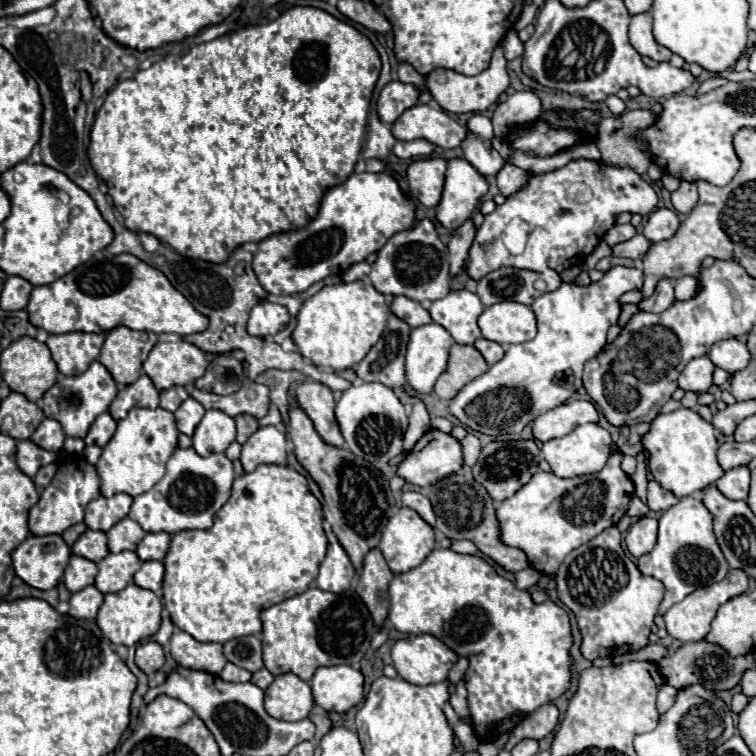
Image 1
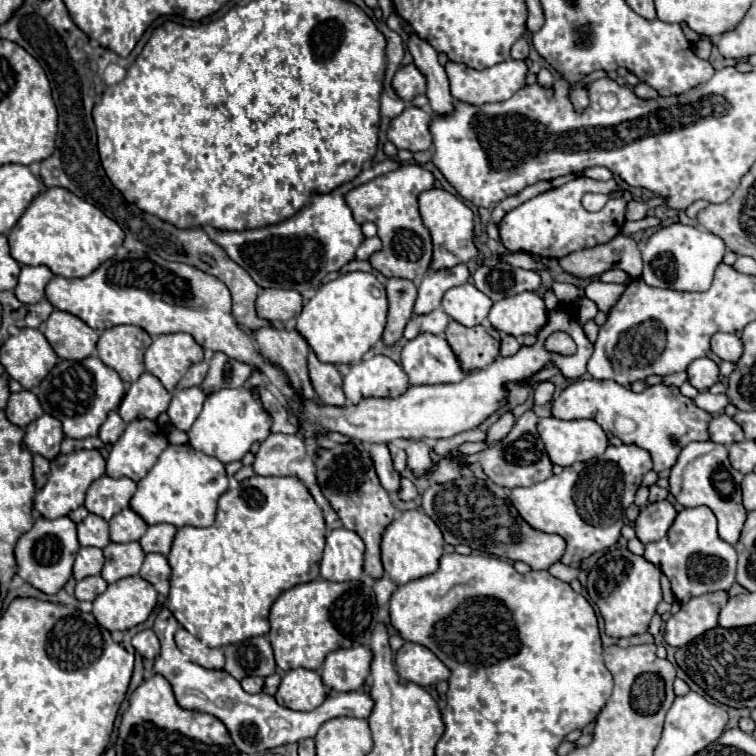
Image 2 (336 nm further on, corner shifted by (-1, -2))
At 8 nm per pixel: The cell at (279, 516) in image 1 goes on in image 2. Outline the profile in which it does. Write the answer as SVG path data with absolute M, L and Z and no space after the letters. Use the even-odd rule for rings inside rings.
M253 475L253 477L241 481L239 485L235 485L233 489L229 489L229 491L225 491L221 495L219 509L217 509L217 519L215 519L215 523L211 527L195 529L191 525L185 525L185 527L177 529L177 535L173 539L171 553L169 553L171 591L169 591L169 597L167 597L167 607L171 609L171 613L179 621L179 625L185 627L197 639L201 639L207 647L223 647L223 645L239 643L239 641L249 639L249 637L267 635L269 633L269 621L267 619L269 619L269 609L271 609L273 601L283 591L295 587L299 583L315 581L319 577L319 561L321 561L323 547L325 547L325 519L323 519L323 513L321 513L319 505L315 503L311 493L307 491L307 487L297 477L261 477L261 475Z

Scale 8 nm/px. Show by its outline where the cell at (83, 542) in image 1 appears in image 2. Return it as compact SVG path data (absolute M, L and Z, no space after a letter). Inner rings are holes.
M89 513L79 525L77 525L77 531L79 531L79 543L83 547L105 547L111 539L109 539L109 523L105 519L101 519L99 515L93 515Z

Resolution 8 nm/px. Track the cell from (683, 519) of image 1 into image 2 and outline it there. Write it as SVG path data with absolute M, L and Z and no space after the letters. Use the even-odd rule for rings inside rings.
M693 507L679 511L675 523L667 531L665 539L645 545L645 559L659 563L661 571L671 581L671 589L677 601L687 603L709 591L729 591L735 581L737 553L735 547L721 541L717 535L717 519L709 507Z

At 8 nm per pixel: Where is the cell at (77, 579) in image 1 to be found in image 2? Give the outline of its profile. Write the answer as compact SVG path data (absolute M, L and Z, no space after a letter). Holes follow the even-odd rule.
M81 547L75 557L73 577L79 581L89 575L99 575L103 569L103 563L105 563L105 557L99 547Z

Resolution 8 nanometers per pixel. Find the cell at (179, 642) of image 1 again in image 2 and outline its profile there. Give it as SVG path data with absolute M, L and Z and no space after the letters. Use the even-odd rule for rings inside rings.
M179 629L175 635L175 643L183 655L189 657L189 661L205 667L205 669L223 669L225 655L221 649L211 649L205 643L201 643L197 637L193 637L187 629Z

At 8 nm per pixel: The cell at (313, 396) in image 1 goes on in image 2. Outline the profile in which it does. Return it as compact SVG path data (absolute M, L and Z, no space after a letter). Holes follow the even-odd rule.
M309 353L309 377L317 397L327 405L345 405L345 393L341 387L341 375L335 365L321 363L315 353Z

